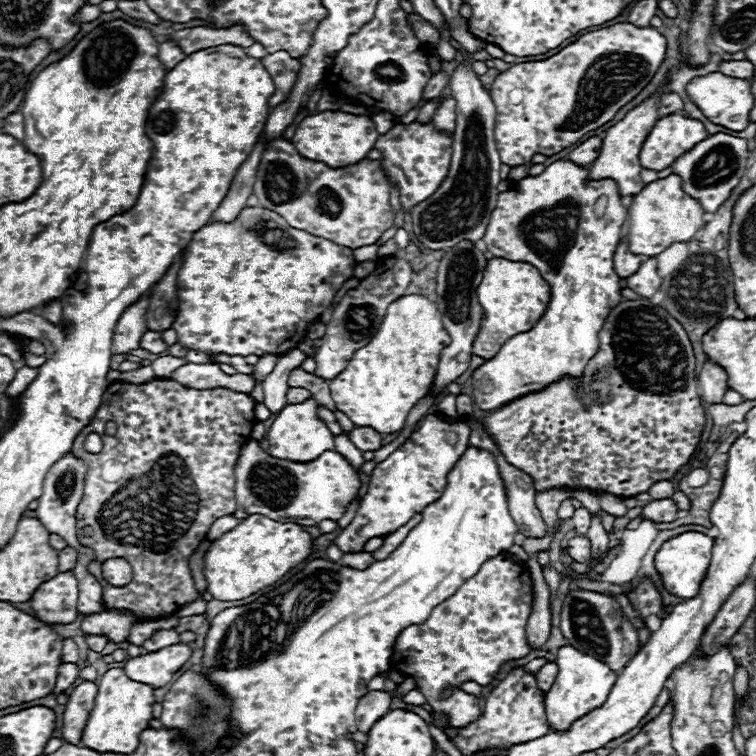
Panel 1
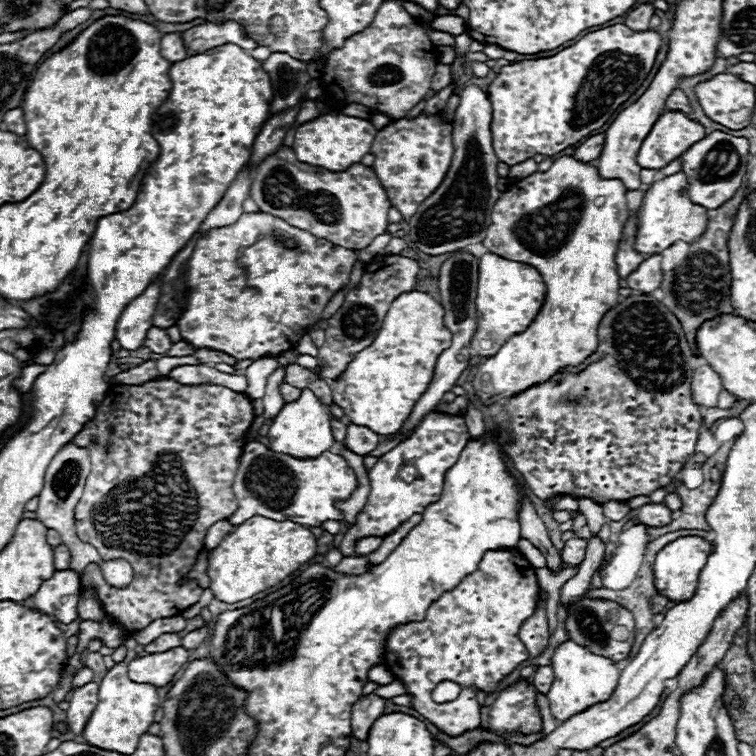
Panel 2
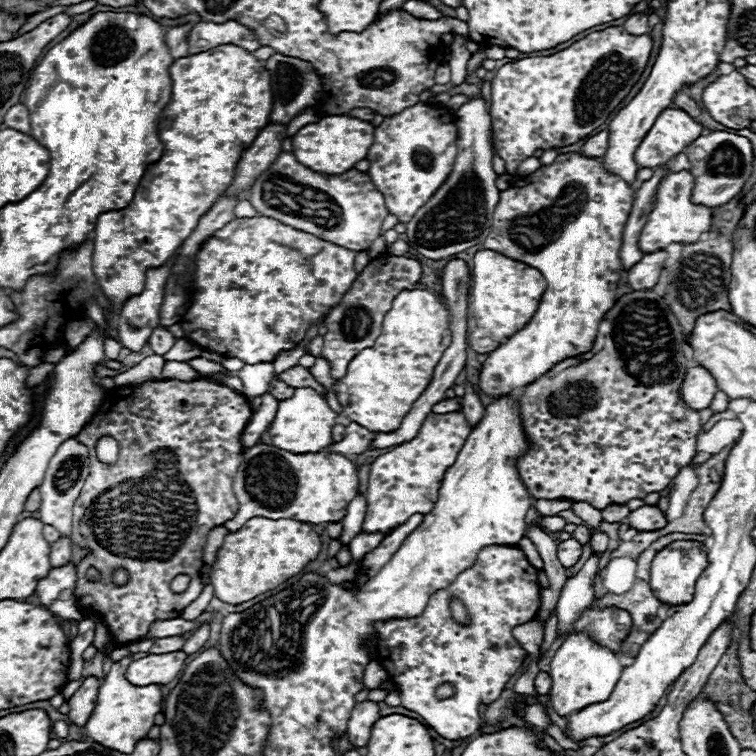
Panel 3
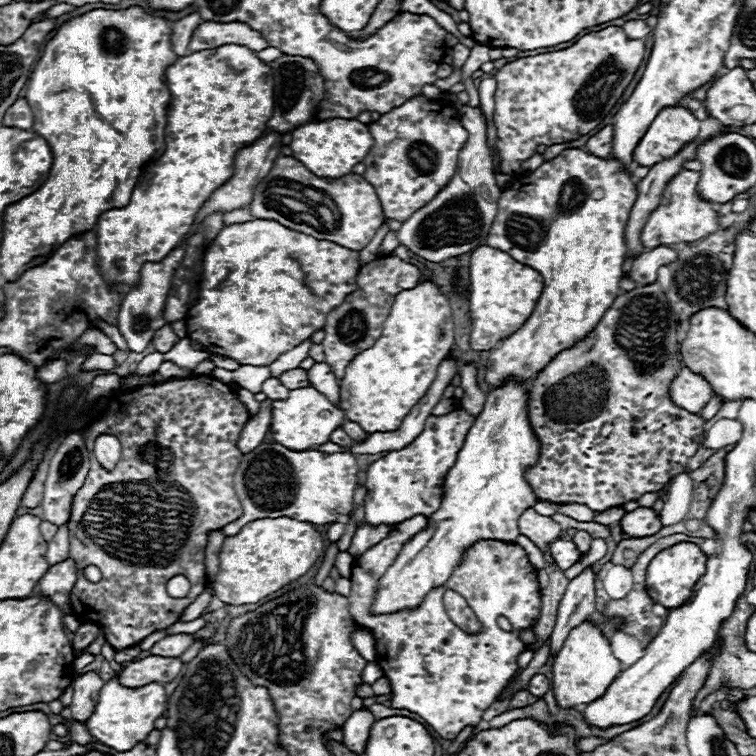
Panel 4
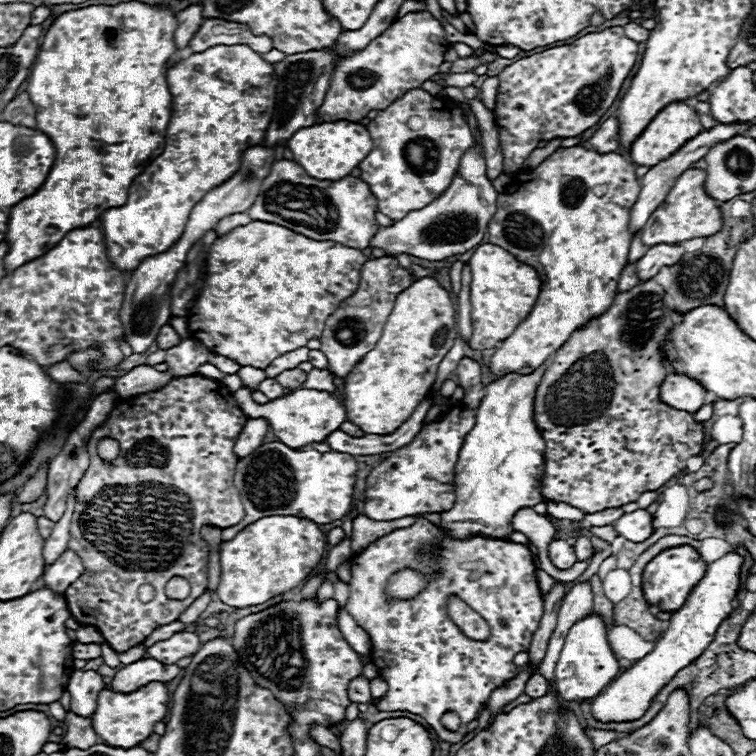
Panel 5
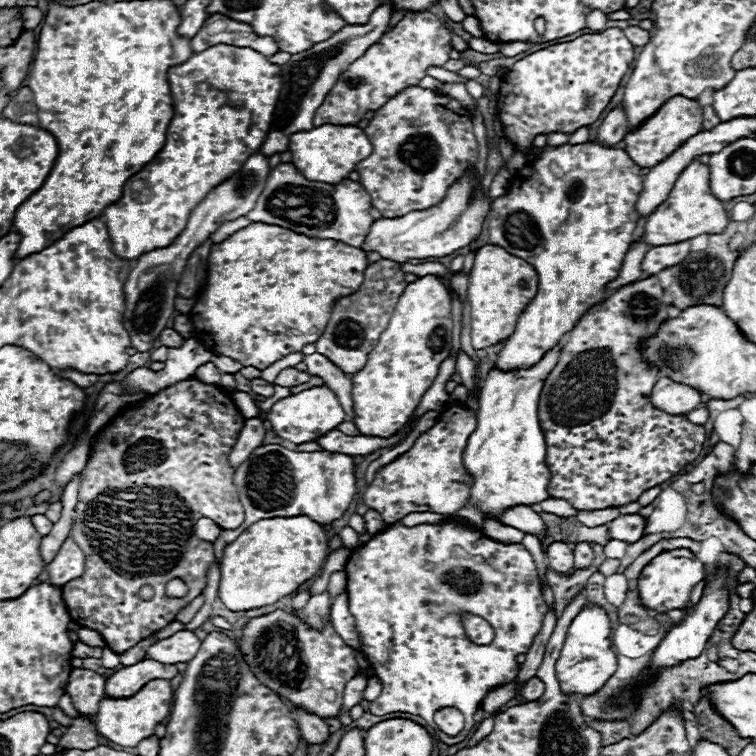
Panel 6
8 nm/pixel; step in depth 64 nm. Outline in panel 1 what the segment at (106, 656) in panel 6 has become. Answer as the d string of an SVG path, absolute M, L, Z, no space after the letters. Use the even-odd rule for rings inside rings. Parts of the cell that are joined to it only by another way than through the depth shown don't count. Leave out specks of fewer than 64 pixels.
M122 668L108 670L98 682L98 696L94 700L94 708L88 714L88 722L84 726L82 744L96 752L114 752L114 754L130 754L138 746L138 736L148 728L152 720L152 704L154 694L152 686L134 682L126 676Z

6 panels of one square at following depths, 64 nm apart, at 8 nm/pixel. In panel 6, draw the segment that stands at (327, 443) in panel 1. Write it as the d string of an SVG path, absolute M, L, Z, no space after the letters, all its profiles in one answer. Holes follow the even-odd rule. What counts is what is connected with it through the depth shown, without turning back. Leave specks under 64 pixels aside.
M314 386L314 388L302 390L298 394L290 394L290 396L278 400L266 414L266 420L270 420L272 430L280 438L284 438L292 444L304 444L304 442L312 442L312 440L328 434L330 430L334 430L340 422L346 420L346 414L344 414L336 394L328 386ZM234 392L232 398L236 406L240 406L240 412L244 414L244 418L252 418L252 396L248 392Z

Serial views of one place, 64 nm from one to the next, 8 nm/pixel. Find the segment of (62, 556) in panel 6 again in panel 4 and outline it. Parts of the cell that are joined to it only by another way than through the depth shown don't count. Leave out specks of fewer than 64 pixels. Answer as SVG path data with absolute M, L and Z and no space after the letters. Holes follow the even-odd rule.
M72 558L50 566L50 570L40 578L40 594L48 596L64 614L74 614L70 606L70 592L76 584L76 562Z

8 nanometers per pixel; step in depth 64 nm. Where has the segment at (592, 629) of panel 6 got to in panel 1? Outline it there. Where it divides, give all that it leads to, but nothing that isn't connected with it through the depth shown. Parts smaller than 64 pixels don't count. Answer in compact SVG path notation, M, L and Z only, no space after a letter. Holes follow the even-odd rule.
M572 646L560 648L556 664L558 664L558 676L556 676L554 686L544 696L544 706L546 706L548 726L554 732L564 732L572 726L574 720L578 720L580 716L588 714L590 710L602 706L606 702L618 674L612 672L608 668L608 664L604 664Z

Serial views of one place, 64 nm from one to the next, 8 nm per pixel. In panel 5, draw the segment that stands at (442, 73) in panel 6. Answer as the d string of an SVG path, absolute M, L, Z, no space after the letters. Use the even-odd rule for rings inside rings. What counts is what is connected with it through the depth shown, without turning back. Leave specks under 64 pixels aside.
M472 72L457 73L451 75L449 73L446 74L438 73L436 76L436 80L444 81L449 86L465 88L466 86L474 84L477 81L478 77L479 77L478 75Z

